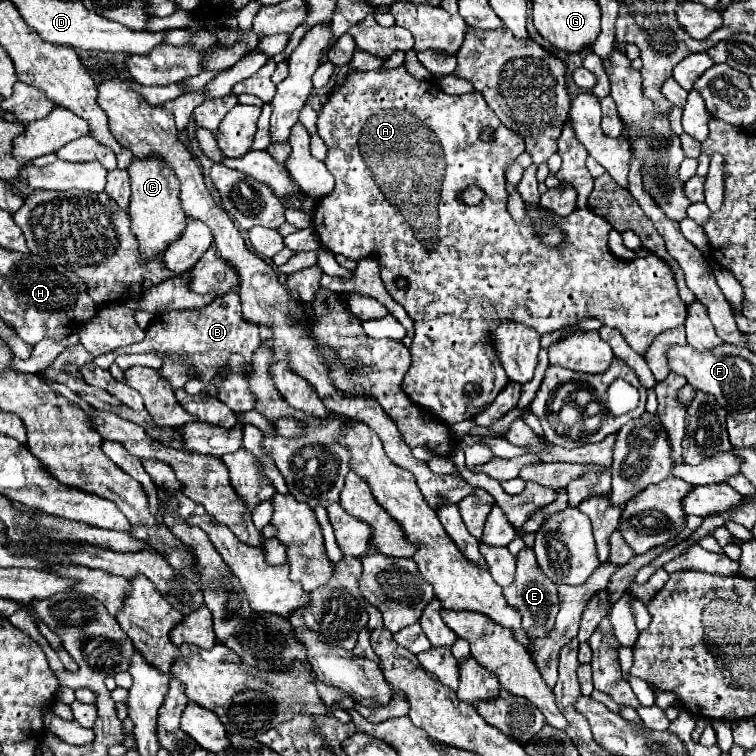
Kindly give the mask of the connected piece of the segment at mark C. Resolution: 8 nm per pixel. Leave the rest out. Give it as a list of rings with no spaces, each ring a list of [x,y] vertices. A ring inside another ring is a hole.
[[[132,158],[128,166],[130,182],[132,182],[132,198],[128,206],[128,214],[132,218],[132,234],[140,242],[140,252],[144,260],[150,260],[164,252],[170,242],[174,242],[184,230],[184,210],[180,208],[180,184],[168,168],[164,168],[164,160],[140,160]]]

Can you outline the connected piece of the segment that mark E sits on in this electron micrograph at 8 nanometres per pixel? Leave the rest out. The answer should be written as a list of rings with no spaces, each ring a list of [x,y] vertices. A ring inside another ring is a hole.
[[[524,548],[516,556],[516,576],[510,586],[504,588],[504,598],[510,606],[514,606],[522,614],[522,628],[532,636],[536,632],[550,632],[554,628],[554,618],[558,614],[560,602],[558,602],[558,592],[556,584],[544,576],[544,572],[538,568],[536,556],[532,548]]]

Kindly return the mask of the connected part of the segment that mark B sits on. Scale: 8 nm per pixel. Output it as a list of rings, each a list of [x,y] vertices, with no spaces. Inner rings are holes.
[[[228,292],[228,296],[220,296],[220,300],[208,304],[206,308],[200,310],[172,310],[166,312],[150,322],[146,328],[146,336],[140,344],[130,344],[124,348],[118,348],[116,352],[104,354],[94,358],[94,362],[108,370],[110,364],[116,360],[120,354],[142,354],[142,352],[154,352],[154,354],[188,354],[188,362],[200,374],[202,382],[220,386],[220,374],[224,364],[228,362],[228,356],[232,352],[242,352],[246,360],[250,360],[252,352],[260,346],[260,334],[254,324],[248,324],[244,316],[240,316],[240,296],[236,292]]]

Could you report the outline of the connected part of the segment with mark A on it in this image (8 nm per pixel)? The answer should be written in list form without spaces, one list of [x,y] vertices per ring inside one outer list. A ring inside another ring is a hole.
[[[400,64],[398,68],[378,68],[378,70],[370,70],[370,72],[354,70],[344,78],[342,86],[336,88],[330,94],[330,98],[326,100],[326,104],[320,108],[320,112],[318,112],[318,134],[328,146],[328,158],[326,158],[324,164],[330,170],[330,174],[336,178],[336,186],[332,190],[332,194],[318,200],[316,210],[314,210],[314,220],[312,220],[314,230],[320,236],[322,246],[326,246],[326,250],[330,250],[334,254],[344,254],[344,256],[348,256],[352,260],[360,260],[360,258],[370,256],[370,254],[376,254],[380,258],[380,276],[382,276],[382,282],[384,282],[386,290],[392,294],[392,298],[398,304],[404,306],[404,310],[408,312],[408,316],[414,320],[414,326],[416,326],[416,334],[414,334],[412,346],[410,346],[412,366],[410,366],[410,370],[406,372],[406,376],[402,380],[404,394],[412,402],[416,402],[416,404],[424,406],[426,410],[430,410],[436,418],[440,418],[448,426],[458,424],[462,420],[468,420],[468,418],[484,412],[494,402],[494,398],[500,394],[500,390],[508,384],[508,376],[506,376],[506,372],[504,372],[504,368],[502,368],[502,364],[500,364],[500,360],[498,360],[498,356],[496,356],[496,352],[494,352],[494,348],[490,344],[490,330],[496,326],[498,320],[516,320],[516,322],[532,326],[540,334],[544,334],[544,332],[552,332],[552,330],[558,330],[562,326],[568,326],[568,324],[574,324],[574,322],[578,322],[578,320],[582,320],[586,316],[596,316],[606,326],[618,328],[622,332],[622,336],[626,338],[626,342],[632,346],[632,350],[636,350],[638,354],[644,354],[646,348],[650,346],[650,342],[654,340],[654,336],[658,336],[662,330],[684,324],[686,304],[678,296],[678,288],[676,288],[670,266],[664,260],[660,260],[656,254],[648,254],[648,256],[636,258],[636,260],[618,260],[616,256],[612,256],[612,252],[608,248],[610,224],[604,218],[590,212],[588,208],[574,210],[566,218],[556,216],[556,214],[550,212],[550,218],[566,234],[566,242],[556,246],[556,248],[550,248],[550,246],[542,244],[538,234],[534,232],[534,222],[544,216],[540,210],[528,208],[526,218],[522,222],[514,222],[510,218],[510,214],[506,212],[508,194],[506,194],[506,188],[504,188],[504,172],[524,152],[524,142],[520,140],[520,136],[516,136],[512,130],[508,130],[500,122],[500,118],[494,116],[494,112],[488,108],[488,104],[484,102],[480,92],[470,92],[470,94],[462,94],[462,96],[444,94],[442,88],[436,82],[432,82],[432,80],[416,80],[406,70],[404,64]],[[484,128],[494,128],[492,142],[482,140],[482,130]],[[472,184],[482,188],[486,192],[486,198],[476,206],[466,206],[466,204],[458,202],[456,196],[458,196],[458,192],[462,192],[464,188],[468,188]],[[400,276],[404,276],[404,280],[408,282],[406,288],[396,288],[394,280],[398,280]]]

